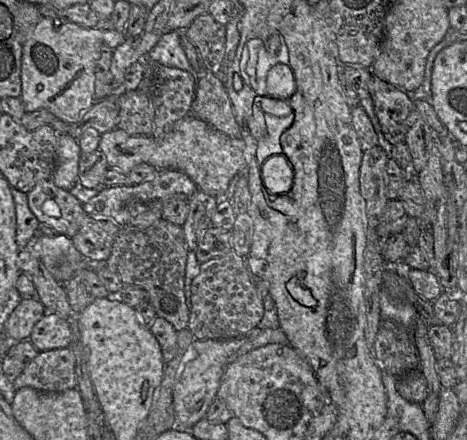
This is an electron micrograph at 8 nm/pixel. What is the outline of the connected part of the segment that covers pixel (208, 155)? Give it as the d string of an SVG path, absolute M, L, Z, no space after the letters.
M192 114L178 120L162 139L151 135L134 136L115 128L101 134L99 150L105 155L109 168L125 175L140 163L157 169L179 170L190 177L198 190L217 198L222 198L231 179L247 168L245 145L241 138L230 138Z

